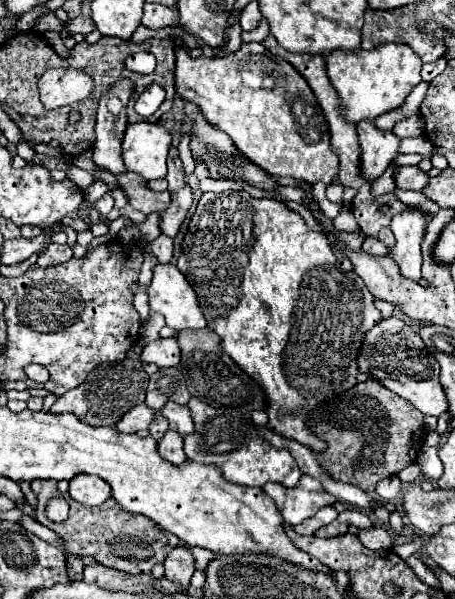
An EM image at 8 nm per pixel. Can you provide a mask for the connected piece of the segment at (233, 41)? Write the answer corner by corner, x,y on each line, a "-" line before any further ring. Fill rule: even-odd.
235,21
231,27
229,27
229,31
227,31
227,41
225,41
225,47
215,55
215,57
225,57
225,55
229,55
229,53
235,53
235,49
243,43
241,41
241,25
239,25
239,21

